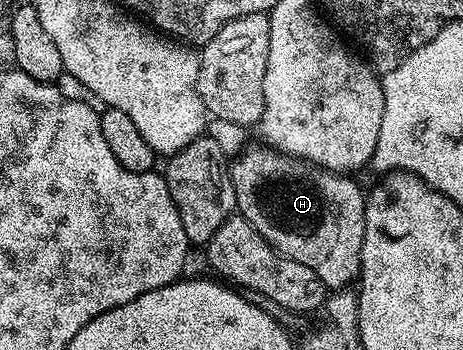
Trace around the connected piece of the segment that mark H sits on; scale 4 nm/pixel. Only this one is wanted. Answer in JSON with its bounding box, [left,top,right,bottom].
[230,142,366,290]

